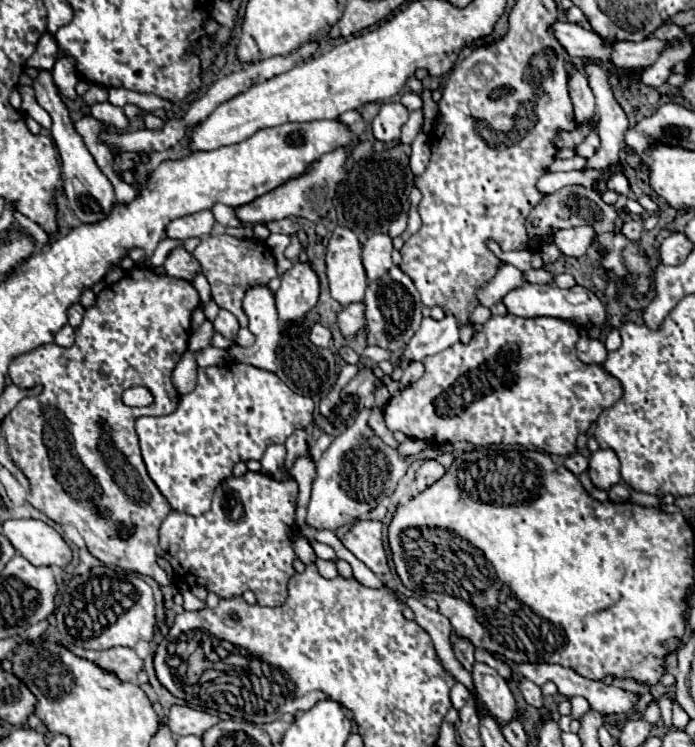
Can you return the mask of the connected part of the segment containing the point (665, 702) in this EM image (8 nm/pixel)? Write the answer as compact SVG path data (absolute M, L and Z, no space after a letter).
M660 696L660 698L656 698L658 700L658 706L660 706L660 710L662 710L662 720L664 720L664 724L666 726L672 726L672 700L668 698L668 696Z

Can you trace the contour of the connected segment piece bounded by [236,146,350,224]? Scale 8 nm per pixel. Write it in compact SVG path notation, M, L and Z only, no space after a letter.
M338 146L334 152L328 152L322 158L314 160L306 168L304 174L300 174L296 178L290 178L284 184L280 184L278 188L274 188L274 190L266 192L264 196L256 198L254 202L236 208L238 218L242 222L248 222L248 224L282 220L282 218L288 218L288 216L296 216L296 218L306 218L310 222L318 222L332 208L332 196L336 196L336 186L346 178L344 164L346 164L348 156L350 156L350 148Z

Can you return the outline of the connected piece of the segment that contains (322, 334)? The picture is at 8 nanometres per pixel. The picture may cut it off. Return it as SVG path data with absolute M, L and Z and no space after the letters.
M320 322L312 326L312 330L310 330L310 340L312 340L316 346L328 346L330 338L332 338L332 332L330 332L328 326L324 326L324 324L320 324Z

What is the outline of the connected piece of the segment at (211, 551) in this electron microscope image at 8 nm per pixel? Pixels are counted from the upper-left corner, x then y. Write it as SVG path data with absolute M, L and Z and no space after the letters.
M246 472L242 478L230 476L214 492L212 508L200 516L188 516L170 512L160 526L160 548L162 556L178 568L180 576L192 576L198 586L216 592L220 598L240 596L246 590L256 594L260 606L282 606L288 598L288 580L294 576L294 552L292 536L296 534L296 496L298 484L294 478L276 482L274 478L260 472Z

